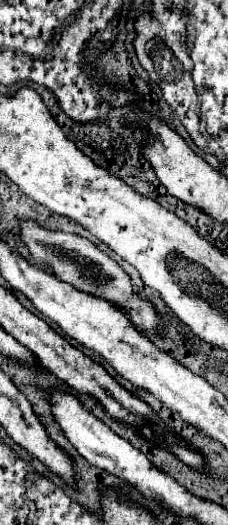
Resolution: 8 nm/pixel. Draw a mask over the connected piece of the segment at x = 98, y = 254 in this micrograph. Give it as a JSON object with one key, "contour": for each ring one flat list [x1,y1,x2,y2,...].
{"contour":[[22,221,22,241,26,243,32,257,38,263,52,267,52,271,58,279,68,281,70,285,74,285,80,291,88,291,96,297,104,297,104,299,120,305,128,313,130,323,138,331,150,331,150,329,158,327,158,315,156,315,152,303,148,299,136,295,134,285,132,285,130,277,126,275,126,271,116,261,112,261,106,253,102,253,96,245,92,245,88,239,72,235,72,233,46,231,40,225,36,225,34,221]]}

